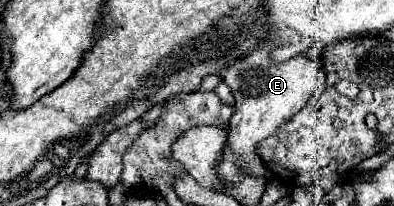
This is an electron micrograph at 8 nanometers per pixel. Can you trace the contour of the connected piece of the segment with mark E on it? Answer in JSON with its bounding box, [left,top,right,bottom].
[220,48,326,184]

